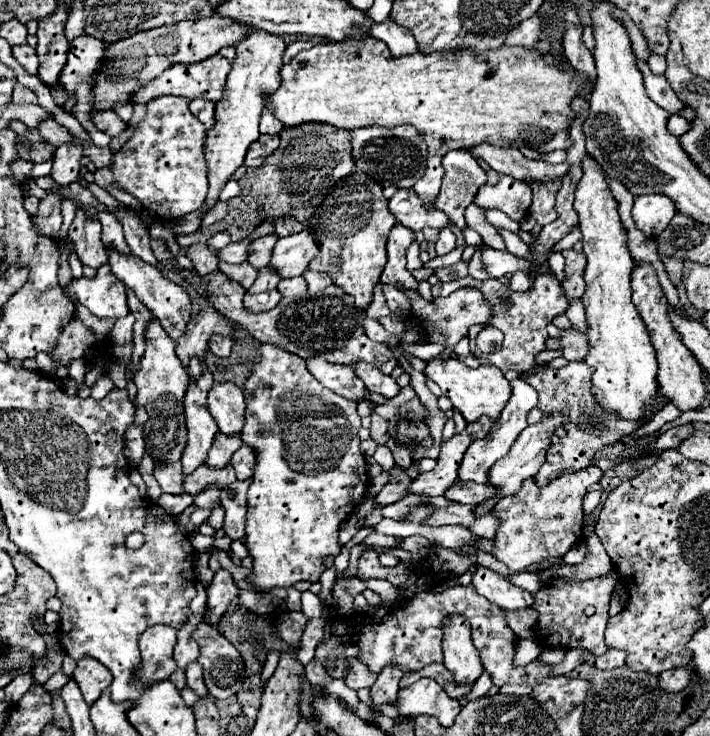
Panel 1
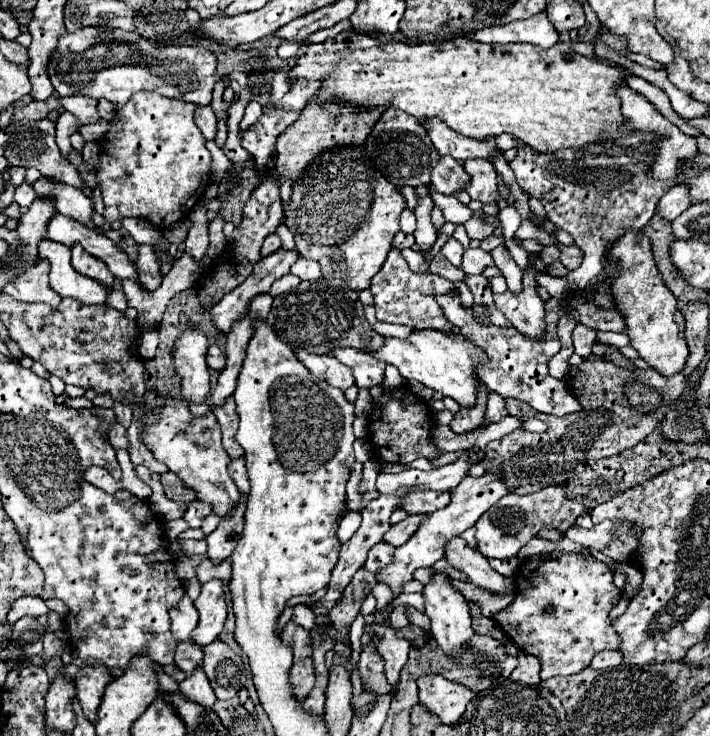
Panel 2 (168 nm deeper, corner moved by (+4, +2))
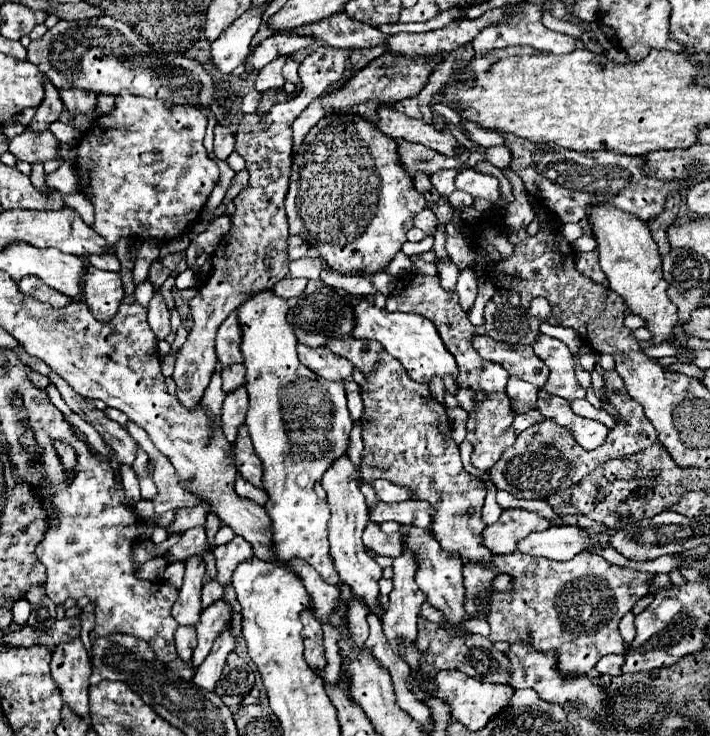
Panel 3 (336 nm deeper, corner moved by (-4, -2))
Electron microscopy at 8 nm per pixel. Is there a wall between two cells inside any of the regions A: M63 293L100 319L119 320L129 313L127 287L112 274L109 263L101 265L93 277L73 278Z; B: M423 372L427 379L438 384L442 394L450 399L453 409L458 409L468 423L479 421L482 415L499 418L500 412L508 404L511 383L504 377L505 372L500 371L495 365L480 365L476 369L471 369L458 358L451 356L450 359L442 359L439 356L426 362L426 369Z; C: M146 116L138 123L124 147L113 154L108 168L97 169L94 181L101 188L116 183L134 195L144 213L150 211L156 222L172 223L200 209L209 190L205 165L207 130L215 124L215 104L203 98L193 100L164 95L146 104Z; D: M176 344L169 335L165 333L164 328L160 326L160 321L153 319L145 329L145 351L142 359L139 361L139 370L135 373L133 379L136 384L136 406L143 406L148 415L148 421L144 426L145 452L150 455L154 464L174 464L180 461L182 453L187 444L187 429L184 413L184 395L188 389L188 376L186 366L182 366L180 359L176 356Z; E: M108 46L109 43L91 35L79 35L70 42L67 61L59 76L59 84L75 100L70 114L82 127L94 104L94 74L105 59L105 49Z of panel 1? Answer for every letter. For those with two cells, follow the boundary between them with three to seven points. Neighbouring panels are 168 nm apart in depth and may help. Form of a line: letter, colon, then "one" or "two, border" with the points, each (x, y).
A: one
B: one
C: two, border (190, 100), (188, 104), (190, 112), (207, 129)
D: one
E: one

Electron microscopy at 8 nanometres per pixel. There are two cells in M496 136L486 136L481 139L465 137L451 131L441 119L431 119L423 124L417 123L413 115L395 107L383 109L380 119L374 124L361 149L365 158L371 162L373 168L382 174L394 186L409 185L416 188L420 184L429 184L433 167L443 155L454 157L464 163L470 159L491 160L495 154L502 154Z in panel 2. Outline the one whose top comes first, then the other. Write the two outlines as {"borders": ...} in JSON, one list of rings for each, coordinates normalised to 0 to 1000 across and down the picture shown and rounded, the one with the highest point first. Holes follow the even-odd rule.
{"borders":[[[[556,145],[539,148],[524,179],[507,198],[525,228],[555,253],[576,251],[586,255],[592,250],[604,250],[608,230],[621,213],[596,168],[587,167],[582,156],[570,155],[570,151]]],[[[607,162],[596,167],[597,175],[603,179],[608,196],[617,204],[617,209],[639,213],[645,220],[654,221],[662,216],[692,217],[697,209],[707,209],[699,185],[685,185],[677,189],[655,186],[635,178],[627,171],[621,162]]]]}

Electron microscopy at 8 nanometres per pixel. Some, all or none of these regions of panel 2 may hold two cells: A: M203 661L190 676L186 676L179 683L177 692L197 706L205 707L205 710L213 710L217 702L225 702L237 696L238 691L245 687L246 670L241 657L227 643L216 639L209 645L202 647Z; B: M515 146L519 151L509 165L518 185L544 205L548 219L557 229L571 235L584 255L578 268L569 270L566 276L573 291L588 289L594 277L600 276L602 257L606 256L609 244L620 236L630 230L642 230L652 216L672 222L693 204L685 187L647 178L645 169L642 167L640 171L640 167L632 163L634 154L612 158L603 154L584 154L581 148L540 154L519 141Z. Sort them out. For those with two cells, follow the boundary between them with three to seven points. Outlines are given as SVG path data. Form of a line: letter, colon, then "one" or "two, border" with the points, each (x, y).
A: two, border (201, 667), (209, 684), (218, 700)
B: two, border (670, 185), (658, 199), (654, 209), (655, 215)

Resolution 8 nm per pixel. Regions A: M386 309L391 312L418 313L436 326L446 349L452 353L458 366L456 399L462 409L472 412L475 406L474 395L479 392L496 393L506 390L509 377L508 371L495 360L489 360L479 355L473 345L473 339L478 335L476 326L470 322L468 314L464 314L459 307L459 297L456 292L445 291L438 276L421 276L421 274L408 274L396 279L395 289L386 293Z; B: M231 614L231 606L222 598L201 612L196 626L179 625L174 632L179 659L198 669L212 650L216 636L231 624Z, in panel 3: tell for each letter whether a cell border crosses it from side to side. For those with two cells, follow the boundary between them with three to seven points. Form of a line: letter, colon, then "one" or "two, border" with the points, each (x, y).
A: one
B: two, border (195, 626), (196, 643), (191, 654), (191, 662)

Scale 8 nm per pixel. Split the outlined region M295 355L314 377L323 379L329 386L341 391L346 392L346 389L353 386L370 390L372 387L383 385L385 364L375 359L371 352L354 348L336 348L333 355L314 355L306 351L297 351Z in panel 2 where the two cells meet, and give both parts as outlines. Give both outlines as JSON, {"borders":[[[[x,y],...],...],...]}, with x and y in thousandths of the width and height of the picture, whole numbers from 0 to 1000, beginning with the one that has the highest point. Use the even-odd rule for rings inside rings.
{"borders":[[[[473,473],[469,485],[494,501],[503,527],[521,530],[524,526],[539,523],[542,495],[528,488],[523,478],[499,473]]],[[[418,477],[415,482],[442,512],[455,515],[463,524],[485,533],[500,524],[494,501],[479,493],[469,482],[442,482],[431,477]]]]}

